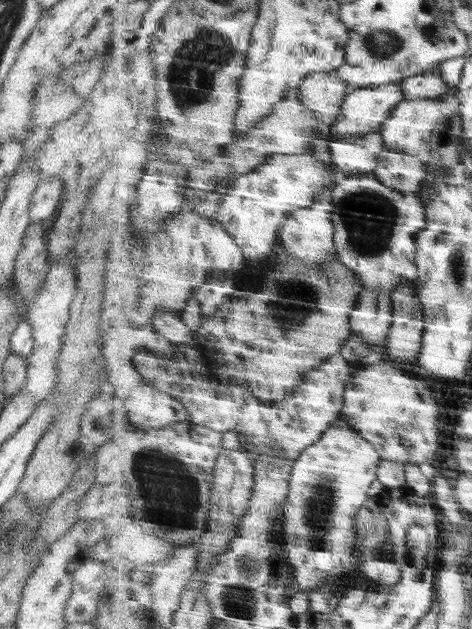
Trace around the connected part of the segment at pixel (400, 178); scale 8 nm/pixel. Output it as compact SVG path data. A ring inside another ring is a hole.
M387 148L379 154L379 159L379 168L374 174L392 188L418 193L428 181L426 163L416 155Z

